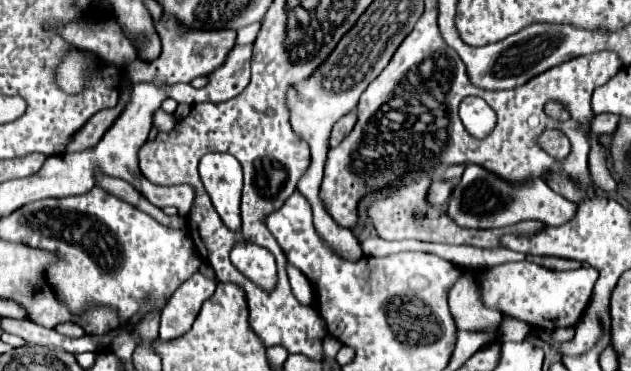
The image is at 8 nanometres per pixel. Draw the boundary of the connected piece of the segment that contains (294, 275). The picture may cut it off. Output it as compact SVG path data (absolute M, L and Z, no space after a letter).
M287 264L287 274L289 274L289 282L291 282L291 288L293 288L293 294L299 296L299 300L303 304L313 304L313 302L309 302L309 294L313 294L313 288L311 288L309 280L291 264Z

